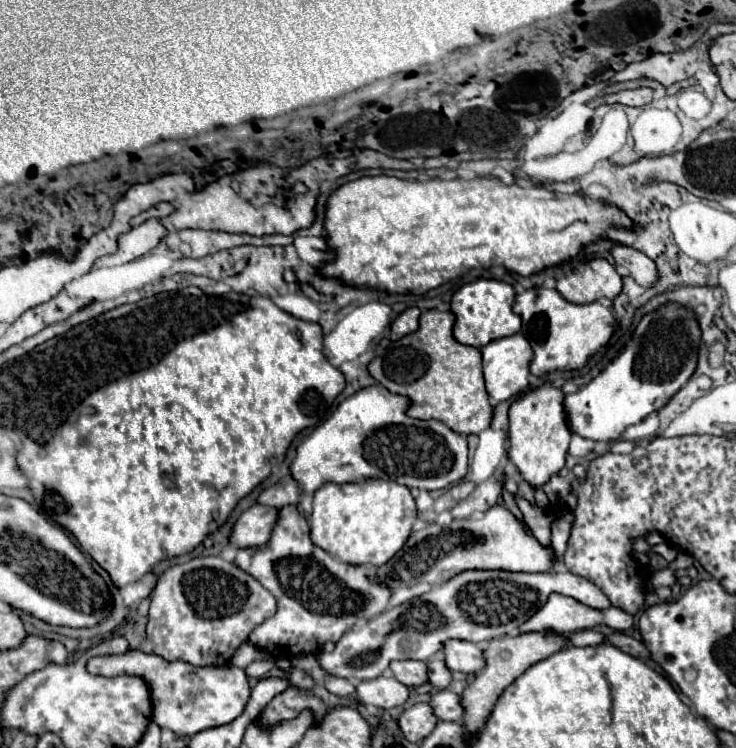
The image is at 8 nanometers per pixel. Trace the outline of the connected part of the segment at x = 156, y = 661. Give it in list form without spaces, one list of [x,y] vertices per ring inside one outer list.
[[[127,650],[125,654],[105,655],[91,658],[87,663],[91,674],[117,676],[117,674],[135,674],[143,676],[151,686],[153,698],[153,722],[177,726],[177,728],[195,728],[205,730],[213,726],[223,726],[233,722],[245,708],[251,688],[247,676],[237,666],[223,668],[193,668],[187,662],[167,662],[161,656],[145,654],[141,650]]]

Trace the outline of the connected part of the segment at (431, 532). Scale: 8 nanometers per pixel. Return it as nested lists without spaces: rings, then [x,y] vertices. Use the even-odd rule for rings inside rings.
[[[493,506],[489,508],[483,518],[469,518],[469,520],[453,520],[449,526],[439,526],[439,524],[431,524],[425,530],[413,532],[409,536],[409,540],[405,542],[405,546],[383,566],[379,566],[375,572],[377,576],[389,586],[395,588],[397,584],[405,582],[405,584],[419,584],[419,582],[427,582],[427,584],[445,584],[447,580],[451,580],[451,576],[457,576],[459,572],[465,570],[507,570],[507,572],[553,572],[557,564],[557,556],[553,552],[551,546],[543,546],[531,532],[525,530],[525,524],[511,514],[505,506]]]

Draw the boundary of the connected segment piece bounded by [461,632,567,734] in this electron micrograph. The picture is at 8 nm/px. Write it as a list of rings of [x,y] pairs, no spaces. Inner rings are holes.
[[[531,632],[531,634],[509,634],[497,640],[491,640],[489,648],[485,650],[485,668],[481,670],[481,674],[475,676],[473,682],[469,682],[469,686],[465,688],[463,696],[461,696],[461,704],[465,708],[465,716],[463,716],[463,726],[469,732],[479,732],[487,720],[487,716],[491,714],[495,702],[499,700],[499,696],[503,694],[503,690],[517,678],[521,676],[529,666],[533,666],[535,662],[555,654],[557,650],[567,646],[567,638],[565,636],[553,636],[553,634],[539,634],[539,632]]]

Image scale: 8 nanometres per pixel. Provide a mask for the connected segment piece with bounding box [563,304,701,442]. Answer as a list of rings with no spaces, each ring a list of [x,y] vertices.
[[[669,304],[647,314],[639,322],[627,348],[585,388],[565,396],[563,406],[567,408],[571,432],[589,440],[619,440],[627,426],[659,410],[689,380],[697,364],[699,340],[701,330],[693,310]]]

